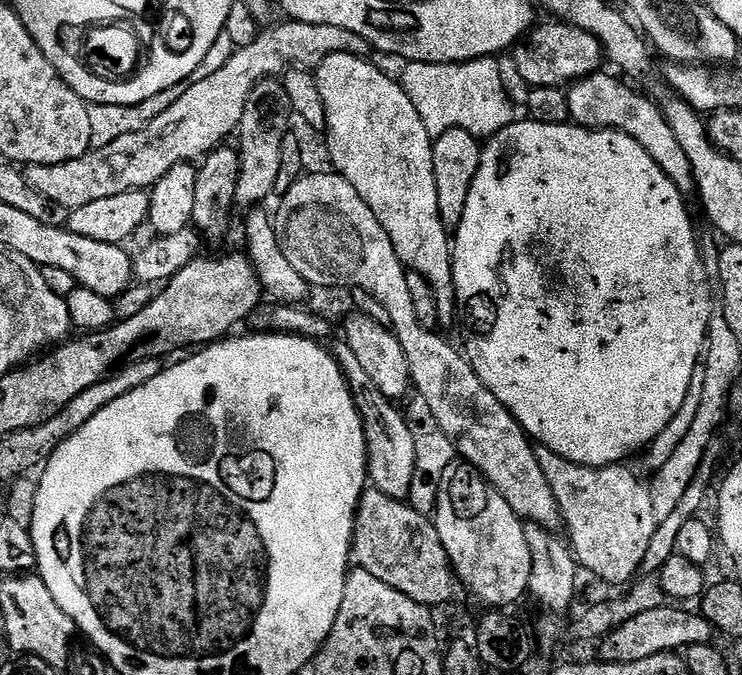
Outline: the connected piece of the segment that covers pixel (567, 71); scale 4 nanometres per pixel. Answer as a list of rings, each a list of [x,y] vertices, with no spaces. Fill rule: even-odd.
[[[551,23],[544,24],[541,28],[533,27],[527,37],[511,49],[510,59],[516,64],[525,85],[532,88],[559,88],[601,71],[603,64],[600,63],[605,63],[606,56],[600,40],[594,38],[594,34],[572,24]]]

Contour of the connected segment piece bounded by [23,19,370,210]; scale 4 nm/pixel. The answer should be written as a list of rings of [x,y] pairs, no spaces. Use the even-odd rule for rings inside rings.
[[[293,19],[284,23],[288,24],[280,24],[277,28],[265,27],[250,46],[235,49],[230,62],[226,62],[222,70],[210,74],[210,78],[189,83],[182,98],[178,98],[170,110],[162,110],[162,114],[142,130],[122,134],[122,138],[114,138],[114,142],[93,147],[77,160],[27,165],[23,169],[26,182],[50,198],[50,202],[66,206],[69,210],[111,198],[114,194],[151,189],[163,176],[170,174],[176,164],[199,161],[221,147],[227,141],[224,139],[239,129],[246,102],[256,84],[283,77],[293,66],[320,64],[330,54],[369,55],[370,46],[366,38],[358,38],[358,34],[342,30],[342,26],[307,24]]]

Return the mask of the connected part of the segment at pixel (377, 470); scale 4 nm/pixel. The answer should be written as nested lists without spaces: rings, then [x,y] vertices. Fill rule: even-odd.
[[[340,342],[337,343],[337,348],[334,348],[334,355],[338,363],[340,363],[340,369],[344,371],[344,376],[348,379],[348,386],[352,389],[352,397],[354,398],[354,402],[356,403],[356,409],[358,410],[358,414],[362,418],[362,426],[364,427],[364,437],[366,438],[366,446],[368,447],[368,478],[371,484],[371,487],[377,488],[378,490],[382,490],[384,494],[389,496],[390,498],[394,498],[395,500],[403,500],[407,501],[412,494],[412,483],[414,482],[414,474],[416,473],[416,451],[414,450],[414,434],[410,434],[410,426],[408,425],[405,413],[403,411],[400,412],[395,403],[393,401],[388,400],[386,398],[386,394],[382,394],[382,390],[378,390],[378,386],[374,386],[373,380],[366,374],[366,370],[362,370],[361,364],[358,363],[358,358],[354,355],[354,350],[350,350],[350,346],[346,343]]]

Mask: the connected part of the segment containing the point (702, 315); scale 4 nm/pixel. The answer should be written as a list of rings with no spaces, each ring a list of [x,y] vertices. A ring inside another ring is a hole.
[[[529,118],[519,120],[517,119],[515,122],[507,124],[501,132],[497,132],[483,145],[481,162],[478,166],[477,176],[473,180],[473,185],[470,186],[465,213],[462,214],[461,224],[454,230],[454,243],[450,248],[452,285],[456,287],[456,302],[459,311],[462,316],[464,312],[469,326],[472,327],[472,333],[468,336],[466,355],[472,364],[472,369],[475,370],[478,378],[486,386],[486,390],[490,390],[490,394],[494,394],[494,398],[498,398],[498,402],[502,402],[502,406],[506,406],[509,414],[522,425],[525,432],[539,447],[549,448],[554,454],[587,468],[610,468],[627,461],[624,459],[631,452],[636,452],[639,448],[641,450],[647,449],[652,440],[658,438],[658,434],[662,434],[662,430],[666,430],[666,426],[670,426],[670,418],[674,418],[674,414],[678,414],[678,410],[682,410],[686,398],[693,391],[694,380],[692,384],[692,375],[695,372],[697,375],[702,353],[706,348],[708,327],[712,321],[714,288],[713,285],[712,288],[708,285],[708,272],[704,269],[703,258],[700,257],[700,244],[696,241],[696,228],[692,225],[692,216],[688,213],[687,202],[684,201],[687,200],[685,193],[678,190],[678,186],[664,173],[662,166],[658,166],[658,162],[654,162],[654,158],[650,158],[650,154],[646,154],[646,150],[642,150],[642,146],[638,146],[638,142],[634,142],[634,138],[630,138],[630,134],[615,128],[581,128],[580,125],[571,122],[547,124],[546,122],[538,122]]]

